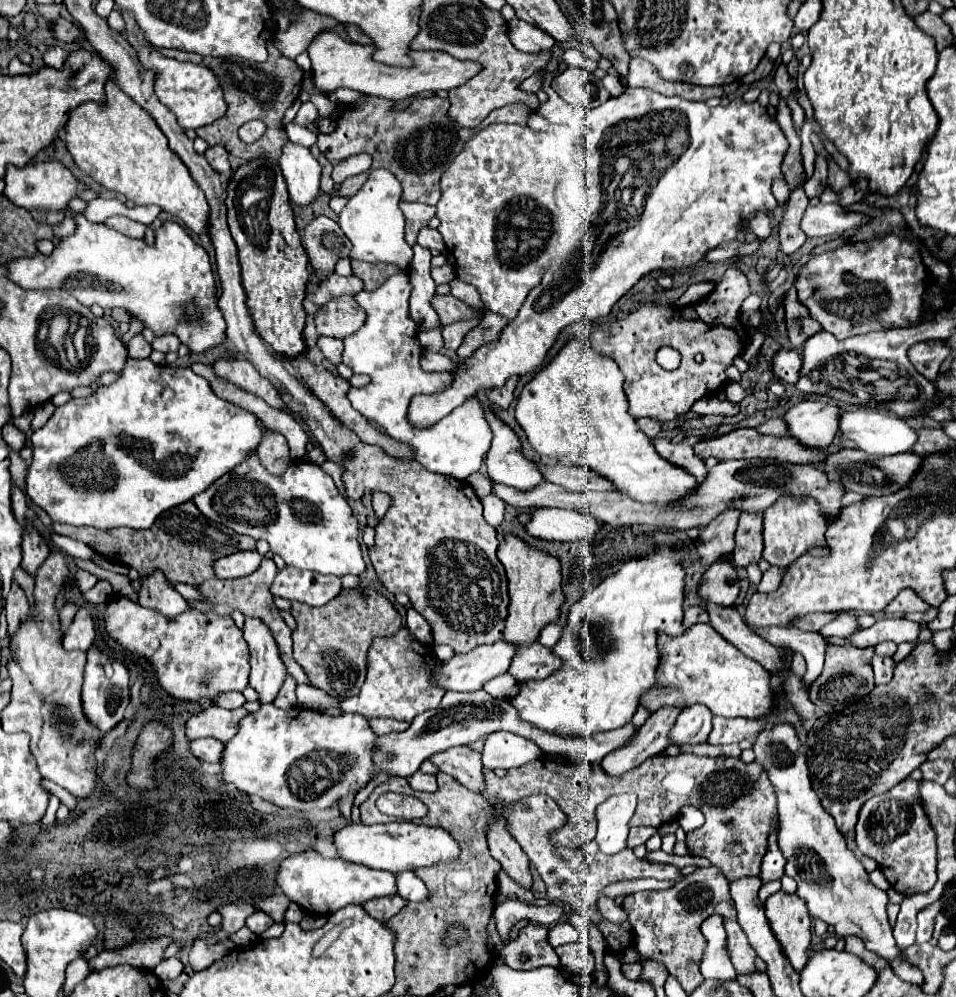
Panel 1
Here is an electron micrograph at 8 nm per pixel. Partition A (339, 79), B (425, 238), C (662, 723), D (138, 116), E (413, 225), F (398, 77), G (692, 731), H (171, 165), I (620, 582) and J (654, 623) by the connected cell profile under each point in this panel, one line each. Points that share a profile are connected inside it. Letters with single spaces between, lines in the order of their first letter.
A F
B
C
D H
E
G
I J

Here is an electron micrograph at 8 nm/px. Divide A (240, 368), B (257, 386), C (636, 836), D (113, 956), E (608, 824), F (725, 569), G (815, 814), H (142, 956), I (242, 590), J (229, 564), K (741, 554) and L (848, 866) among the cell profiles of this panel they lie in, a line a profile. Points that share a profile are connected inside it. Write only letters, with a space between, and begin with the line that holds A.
A B
C
D H
E
F
G L
I
J
K

